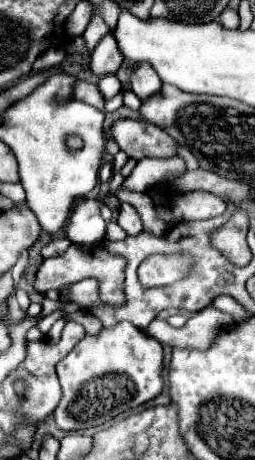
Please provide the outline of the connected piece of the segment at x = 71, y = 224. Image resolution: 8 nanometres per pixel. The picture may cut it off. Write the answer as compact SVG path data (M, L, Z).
M85 199L77 203L67 221L65 237L73 243L101 243L107 223L101 217L99 207L101 203L95 199Z

